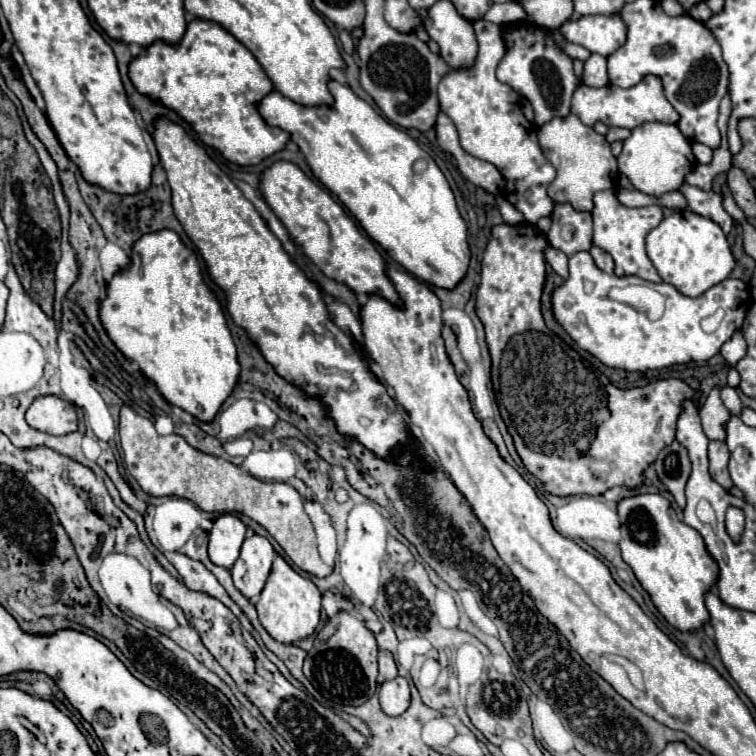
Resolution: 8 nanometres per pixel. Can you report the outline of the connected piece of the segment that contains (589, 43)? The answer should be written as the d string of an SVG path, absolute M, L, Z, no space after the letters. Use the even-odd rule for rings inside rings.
M619 14L615 16L581 16L577 20L567 20L559 28L567 42L585 46L601 56L613 54L627 40L627 28Z

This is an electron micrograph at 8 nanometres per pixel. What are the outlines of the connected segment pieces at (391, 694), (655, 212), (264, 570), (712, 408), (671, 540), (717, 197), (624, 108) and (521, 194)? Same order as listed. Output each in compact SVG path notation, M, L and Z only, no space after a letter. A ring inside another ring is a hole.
M397 676L379 686L379 702L387 716L401 716L411 702L409 684L405 678Z
M603 190L593 196L593 244L601 250L609 252L615 260L615 274L617 276L639 276L647 282L661 282L655 266L651 264L645 252L645 236L663 220L661 206L647 206L647 208L627 208L623 206L613 190Z
M259 534L245 538L241 554L231 568L235 588L245 594L245 598L255 598L261 594L275 556L277 554L267 538Z
M715 386L699 410L701 426L709 440L725 440L725 422L729 422L729 418L731 418L731 412L721 402L719 392L721 392L721 388Z
M641 494L641 496L631 496L621 500L619 520L621 520L621 534L623 534L619 542L621 556L631 566L633 574L651 596L655 608L665 616L665 620L671 626L675 626L681 632L695 632L703 628L703 624L709 622L709 612L705 608L705 594L713 590L719 576L719 566L707 552L701 534L695 528L677 520L669 500L665 500L661 494Z
M683 184L679 192L685 196L687 206L695 214L701 214L701 216L717 222L725 234L731 230L731 222L733 220L723 210L723 206L721 206L721 194L717 194L717 192L705 192L705 190L695 188L695 186L689 186L689 184Z
M649 74L639 84L631 88L619 88L619 86L603 86L603 88L591 88L591 86L579 86L571 100L571 112L581 118L587 126L593 126L595 122L603 122L607 126L621 126L621 128L635 128L645 122L663 122L663 124L677 124L679 114L671 106L671 102L665 98L661 78Z
M477 20L473 28L479 40L475 66L471 70L453 70L439 82L439 108L455 122L463 150L499 168L505 178L503 198L513 202L529 224L535 224L553 210L547 186L553 182L555 170L539 148L537 126L533 126L519 108L517 92L495 78L495 68L507 50L501 40L501 26Z

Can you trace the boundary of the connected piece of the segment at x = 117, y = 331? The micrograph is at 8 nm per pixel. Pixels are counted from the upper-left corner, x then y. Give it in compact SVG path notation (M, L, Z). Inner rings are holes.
M167 228L157 230L153 234L143 234L133 244L131 264L109 280L99 314L113 344L127 360L139 364L141 372L155 382L157 390L169 404L179 406L203 422L211 422L215 418L239 376L237 350L221 304L203 282L197 256L181 242L177 232Z

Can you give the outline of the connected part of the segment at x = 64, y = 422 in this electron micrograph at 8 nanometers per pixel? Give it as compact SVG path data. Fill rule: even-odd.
M57 396L37 398L29 406L25 418L31 428L53 434L53 436L61 436L77 430L75 406Z

